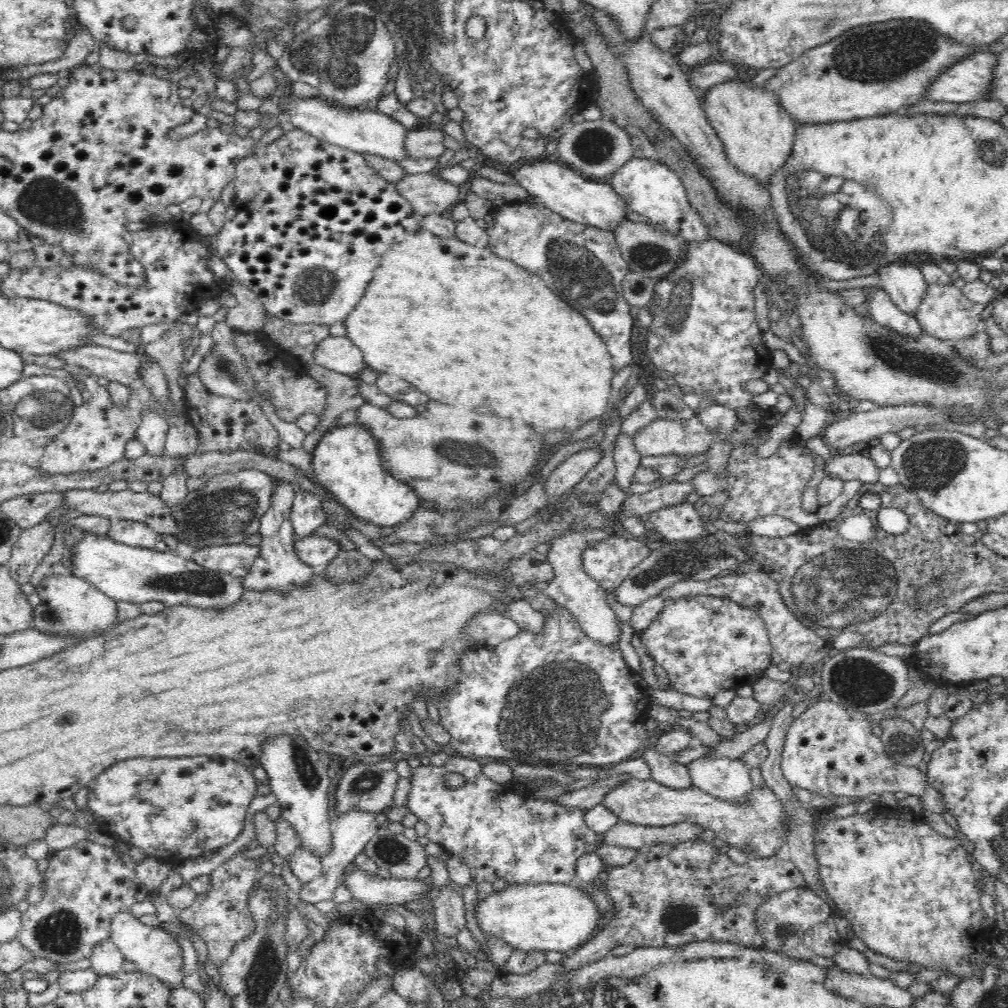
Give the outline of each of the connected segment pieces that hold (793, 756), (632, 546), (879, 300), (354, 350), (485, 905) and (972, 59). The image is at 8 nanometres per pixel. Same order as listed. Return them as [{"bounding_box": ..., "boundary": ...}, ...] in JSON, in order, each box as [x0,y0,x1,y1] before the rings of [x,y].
[{"bounding_box":[782,697,946,814],"boundary":[[[821,697],[810,704],[805,712],[802,712],[792,722],[790,730],[786,732],[784,751],[782,752],[782,771],[790,785],[805,788],[820,796],[847,796],[849,798],[866,798],[879,796],[883,792],[907,792],[918,797],[921,805],[928,812],[944,814],[946,803],[940,791],[928,783],[927,773],[921,772],[917,766],[908,766],[888,760],[885,756],[885,748],[880,738],[872,733],[872,726],[876,718],[859,710],[844,708],[830,699]]]},{"bounding_box":[582,534,650,592],"boundary":[[[612,534],[584,550],[582,567],[606,592],[615,592],[631,569],[650,554],[650,547],[646,540]]]},{"bounding_box":[867,285,923,337],"boundary":[[[876,285],[873,291],[867,296],[869,306],[868,315],[876,323],[892,329],[895,333],[900,333],[904,337],[914,337],[921,335],[923,328],[918,319],[894,305],[890,295],[884,290],[884,287]]]},{"bounding_box":[314,336,366,377],"boundary":[[[327,336],[314,348],[314,360],[327,369],[357,377],[366,364],[360,347],[345,336]]]},{"bounding_box":[475,884,605,953],"boundary":[[[508,884],[503,892],[478,900],[475,916],[483,933],[501,938],[514,949],[555,950],[571,953],[599,931],[598,922],[605,915],[583,888],[570,884]]]},{"bounding_box":[926,50,996,104],"boundary":[[[980,50],[956,60],[956,64],[948,66],[930,82],[926,98],[958,104],[987,99],[988,92],[992,90],[994,66],[996,54],[990,53],[990,50]]]}]

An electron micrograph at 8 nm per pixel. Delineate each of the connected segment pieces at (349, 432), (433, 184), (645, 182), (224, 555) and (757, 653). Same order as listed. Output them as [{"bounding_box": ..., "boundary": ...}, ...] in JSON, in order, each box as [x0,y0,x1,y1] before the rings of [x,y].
[{"bounding_box":[311,425,422,527],"boundary":[[[364,425],[334,426],[325,432],[311,454],[311,467],[319,484],[356,517],[379,527],[406,522],[422,506],[418,493],[384,468],[376,437]]]},{"bounding_box":[394,174,460,215],"boundary":[[[406,174],[394,182],[397,192],[412,204],[421,215],[442,214],[460,201],[460,186],[434,174]]]},{"bounding_box":[606,157,711,241],"boundary":[[[633,157],[606,181],[628,204],[632,212],[646,216],[651,224],[661,224],[666,232],[674,233],[681,241],[708,240],[711,234],[696,210],[692,209],[681,179],[668,166],[648,158]]]},{"bounding_box":[190,542,260,578],"boundary":[[[242,542],[231,545],[212,545],[196,549],[190,559],[211,571],[225,572],[242,578],[250,572],[260,550]]]},{"bounding_box":[639,595,773,699],"boundary":[[[688,595],[684,598],[678,598],[676,600],[668,598],[665,601],[664,609],[654,618],[653,622],[639,634],[641,637],[642,644],[648,649],[648,654],[656,664],[659,664],[668,675],[670,679],[671,689],[680,692],[681,694],[688,694],[698,698],[712,699],[712,697],[717,694],[720,690],[732,690],[737,691],[739,688],[746,685],[754,685],[758,680],[765,677],[765,670],[771,665],[771,653],[773,652],[773,647],[771,646],[768,630],[765,626],[765,621],[759,616],[756,608],[744,608],[739,606],[733,600],[727,598],[720,598],[717,596],[710,595]]]}]

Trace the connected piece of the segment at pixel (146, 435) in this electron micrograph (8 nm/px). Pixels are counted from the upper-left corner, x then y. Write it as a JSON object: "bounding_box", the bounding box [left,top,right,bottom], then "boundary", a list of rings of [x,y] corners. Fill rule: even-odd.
{"bounding_box":[136,411,168,456],"boundary":[[[147,411],[140,420],[136,439],[138,439],[145,448],[146,454],[159,456],[166,454],[166,434],[168,434],[168,421],[160,417],[154,411]]]}

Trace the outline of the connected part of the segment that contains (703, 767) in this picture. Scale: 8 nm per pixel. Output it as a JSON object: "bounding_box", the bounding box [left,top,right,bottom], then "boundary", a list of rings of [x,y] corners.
{"bounding_box":[687,757,753,803],"boundary":[[[702,757],[687,767],[693,785],[719,799],[739,803],[753,789],[750,769],[740,759]]]}

